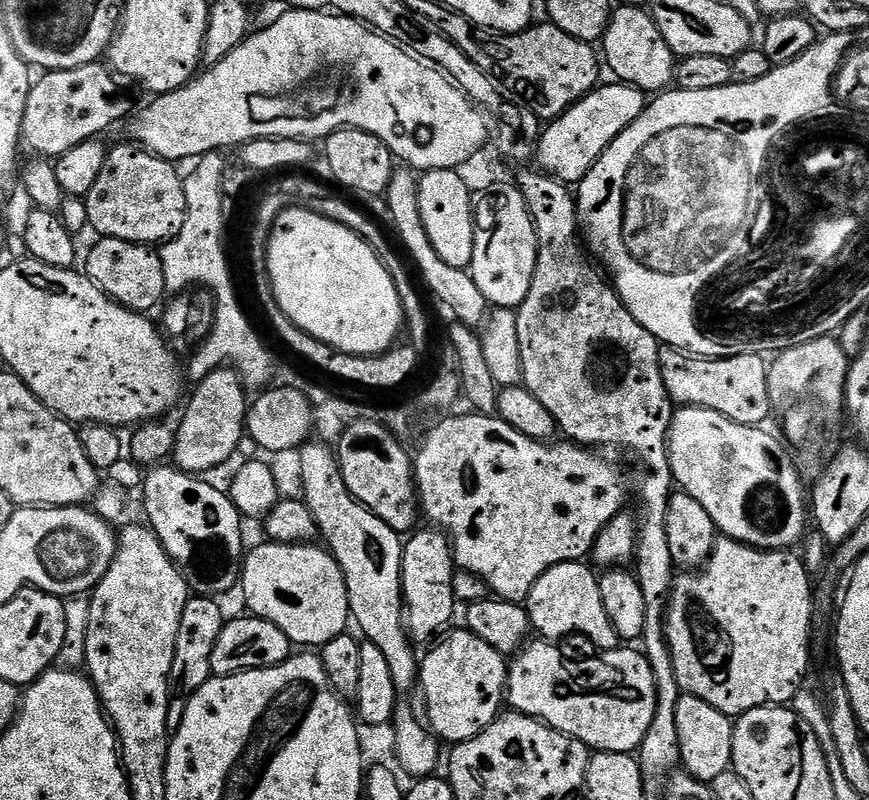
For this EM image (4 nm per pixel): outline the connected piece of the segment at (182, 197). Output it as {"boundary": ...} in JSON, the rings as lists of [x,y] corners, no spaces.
{"boundary":[[[135,143],[120,144],[109,151],[106,166],[102,166],[102,174],[98,174],[98,182],[90,189],[84,200],[88,211],[89,229],[96,231],[97,237],[122,238],[126,242],[163,246],[175,238],[178,230],[182,230],[182,222],[186,222],[186,190],[184,176],[176,173],[177,165],[170,160],[163,160],[152,152]]]}

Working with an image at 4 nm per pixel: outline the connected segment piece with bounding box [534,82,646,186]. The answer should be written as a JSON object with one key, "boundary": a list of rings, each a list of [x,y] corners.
{"boundary":[[[619,82],[605,83],[596,91],[576,101],[567,112],[555,117],[552,125],[545,127],[535,146],[534,160],[539,171],[547,172],[556,180],[569,186],[579,185],[586,174],[598,162],[598,158],[608,149],[610,142],[622,134],[643,114],[646,107],[645,93],[638,88]]]}

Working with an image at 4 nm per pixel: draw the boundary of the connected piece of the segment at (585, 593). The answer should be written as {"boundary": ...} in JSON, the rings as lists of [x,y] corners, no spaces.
{"boundary":[[[584,562],[559,564],[546,570],[546,574],[534,582],[534,590],[530,590],[528,595],[528,617],[533,629],[549,642],[560,642],[563,636],[572,636],[577,632],[585,636],[596,650],[619,648],[622,641],[606,615],[606,606],[602,606],[602,590],[597,573],[592,573],[586,565]]]}

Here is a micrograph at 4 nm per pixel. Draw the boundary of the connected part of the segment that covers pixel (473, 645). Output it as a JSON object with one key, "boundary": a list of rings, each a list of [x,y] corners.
{"boundary":[[[451,632],[436,642],[441,644],[433,643],[425,656],[423,653],[418,664],[418,688],[424,691],[424,704],[428,707],[427,727],[441,741],[449,740],[449,745],[455,746],[482,734],[501,715],[510,664],[501,652],[473,632]]]}

